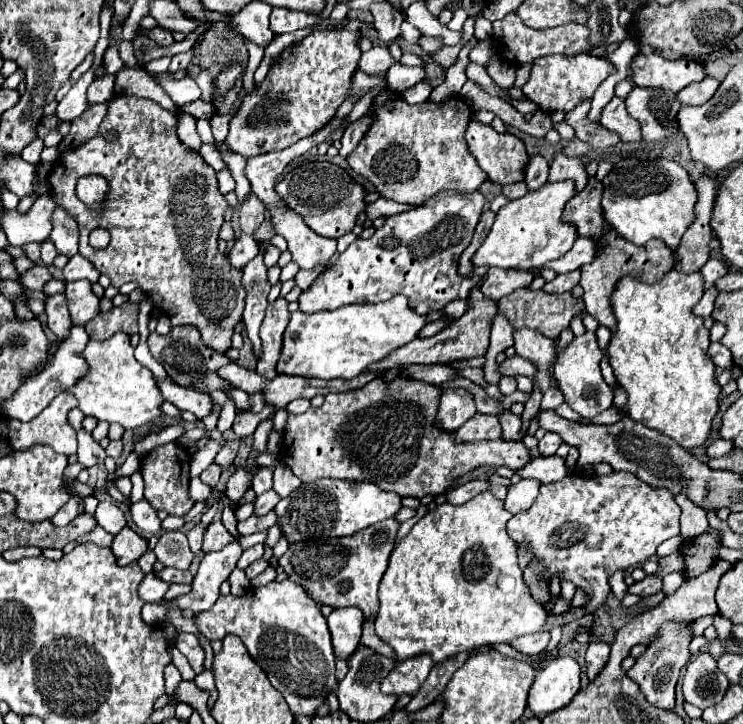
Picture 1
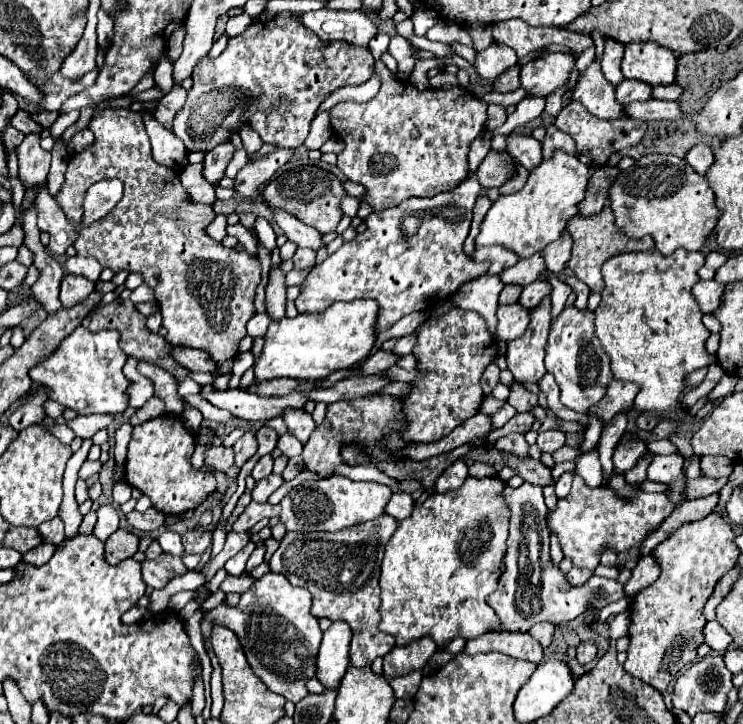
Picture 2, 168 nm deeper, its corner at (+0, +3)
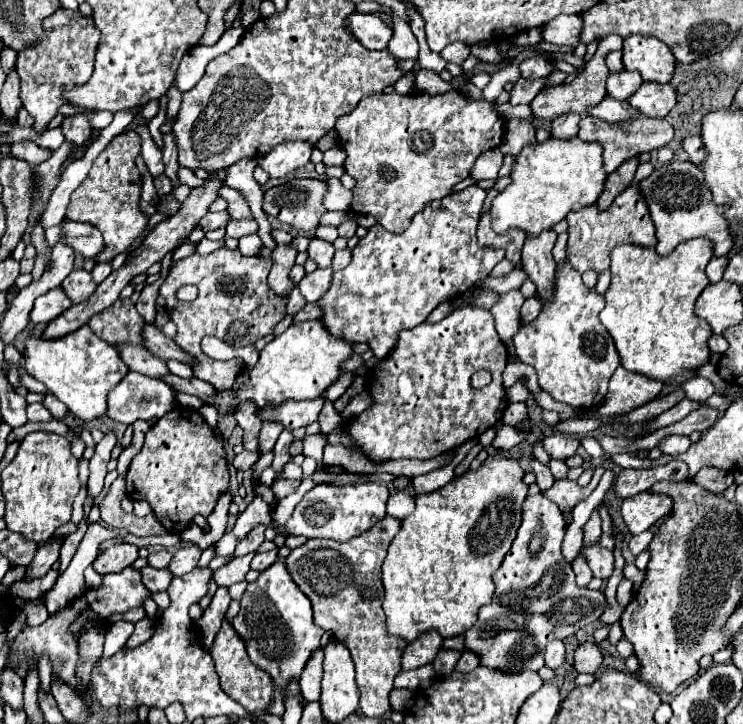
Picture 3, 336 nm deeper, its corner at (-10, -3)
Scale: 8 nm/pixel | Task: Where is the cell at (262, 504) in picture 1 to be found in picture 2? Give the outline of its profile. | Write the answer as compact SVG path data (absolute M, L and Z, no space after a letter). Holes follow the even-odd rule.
M270 474L266 480L260 480L252 492L252 500L256 502L268 502L270 494L282 484L282 476L278 474Z

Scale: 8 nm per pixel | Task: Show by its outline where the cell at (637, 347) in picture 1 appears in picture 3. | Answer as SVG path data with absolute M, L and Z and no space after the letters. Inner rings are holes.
M708 238L682 242L668 256L634 244L620 244L610 252L612 280L604 294L606 306L600 312L600 322L614 338L624 368L680 386L694 376L698 366L710 360L708 338L712 328L694 314L694 304L710 284L704 270L712 256Z

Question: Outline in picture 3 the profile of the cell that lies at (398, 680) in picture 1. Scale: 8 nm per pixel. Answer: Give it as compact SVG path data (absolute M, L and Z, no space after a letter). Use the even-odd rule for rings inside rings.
M436 630L422 632L420 638L410 642L402 654L402 670L412 670L430 664L442 648L442 636Z

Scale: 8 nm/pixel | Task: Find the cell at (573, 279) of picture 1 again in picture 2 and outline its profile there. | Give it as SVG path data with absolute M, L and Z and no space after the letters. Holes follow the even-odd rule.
M536 280L532 284L528 284L522 294L520 294L520 304L524 308L534 308L542 302L542 298L546 298L552 292L552 284L546 280Z

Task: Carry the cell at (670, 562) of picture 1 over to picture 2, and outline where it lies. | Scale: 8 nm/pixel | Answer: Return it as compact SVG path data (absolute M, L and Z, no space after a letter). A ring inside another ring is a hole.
M652 554L642 556L638 560L638 566L632 570L632 578L626 582L626 596L634 596L640 590L648 588L652 582L658 580L660 572L662 572L660 562Z

